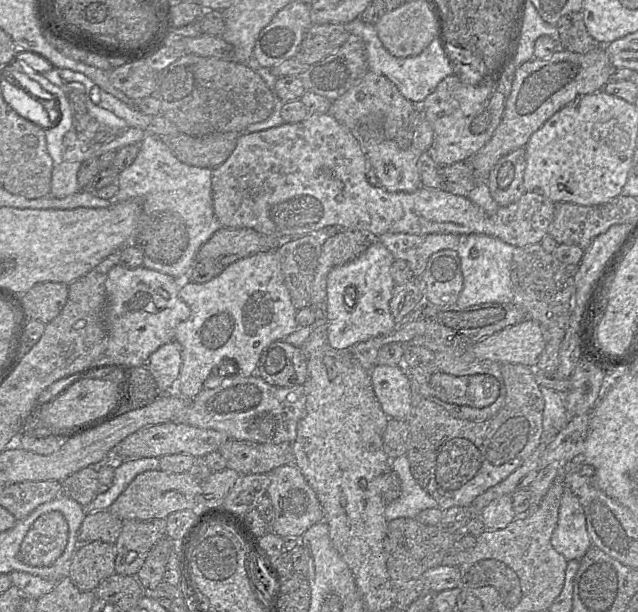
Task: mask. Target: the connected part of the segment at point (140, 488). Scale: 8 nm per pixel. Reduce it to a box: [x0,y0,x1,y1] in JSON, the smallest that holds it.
[107,471,201,520]

